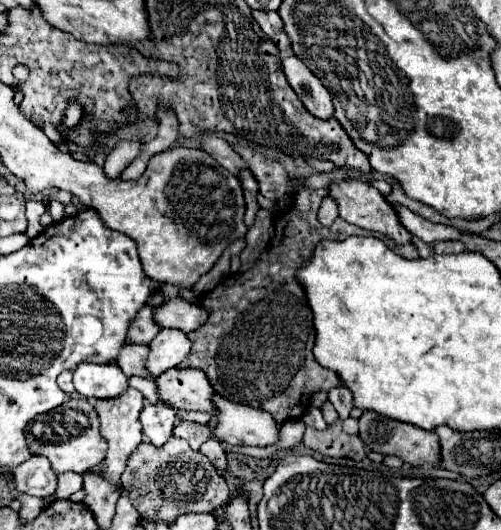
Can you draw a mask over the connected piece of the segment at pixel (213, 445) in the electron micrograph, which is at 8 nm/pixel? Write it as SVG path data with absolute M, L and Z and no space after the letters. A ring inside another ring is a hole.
M209 439L209 441L205 441L205 443L201 445L199 453L203 453L203 455L211 461L211 465L213 465L215 469L219 469L219 471L225 469L225 465L227 465L225 451L221 449L221 443L219 443L217 439Z

